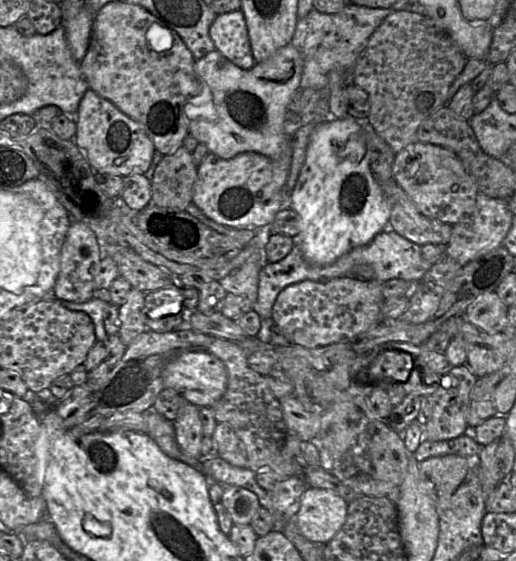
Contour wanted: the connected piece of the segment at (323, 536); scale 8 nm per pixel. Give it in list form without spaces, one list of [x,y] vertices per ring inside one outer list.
[[[308,487],[301,496],[295,522],[306,539],[324,545],[345,523],[347,509],[348,504],[335,492]]]

